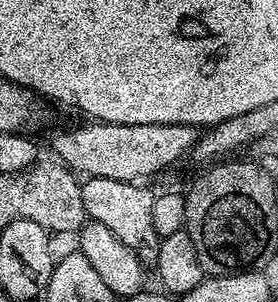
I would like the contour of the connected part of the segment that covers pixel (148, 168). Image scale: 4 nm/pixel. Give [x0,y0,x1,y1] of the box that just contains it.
[53,122,199,182]

